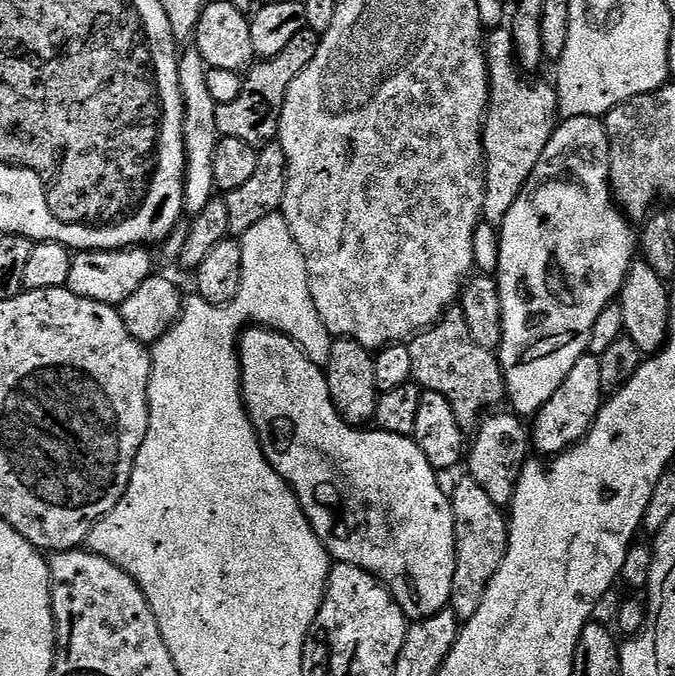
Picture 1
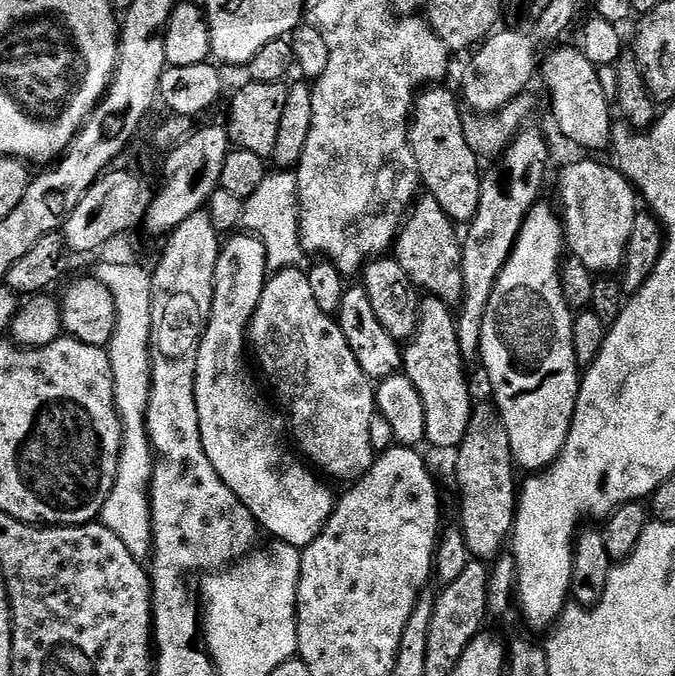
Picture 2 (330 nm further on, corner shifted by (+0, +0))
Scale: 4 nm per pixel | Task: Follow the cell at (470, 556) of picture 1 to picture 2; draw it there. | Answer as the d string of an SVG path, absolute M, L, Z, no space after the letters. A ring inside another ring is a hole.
M477 403L473 407L468 433L455 456L463 508L458 527L473 558L480 562L495 561L513 535L518 507L518 468L512 459L510 434L495 403Z

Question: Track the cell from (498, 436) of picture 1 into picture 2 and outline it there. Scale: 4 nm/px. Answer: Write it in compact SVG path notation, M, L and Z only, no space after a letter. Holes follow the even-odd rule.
M429 295L420 305L420 325L416 328L416 335L407 341L402 352L402 372L414 382L418 394L424 403L426 410L426 440L436 448L459 449L464 441L465 434L468 433L470 418L474 407L472 392L468 389L468 376L464 373L466 361L460 353L460 339L456 333L457 317L453 309L445 304L438 296Z

